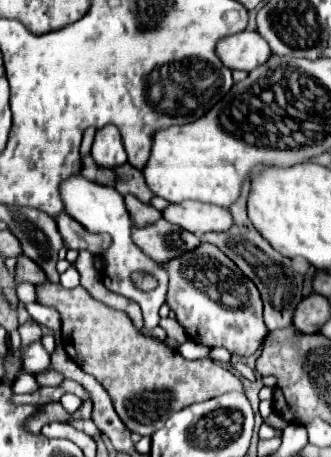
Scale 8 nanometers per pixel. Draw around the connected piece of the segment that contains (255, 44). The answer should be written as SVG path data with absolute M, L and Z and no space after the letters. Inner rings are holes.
M238 32L232 36L222 38L216 44L216 56L220 62L230 70L246 70L264 64L272 50L268 48L268 42L258 32Z

